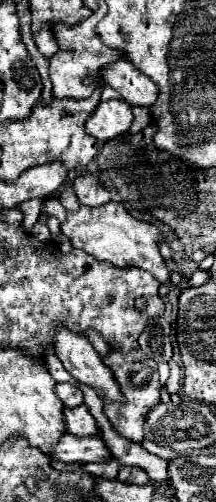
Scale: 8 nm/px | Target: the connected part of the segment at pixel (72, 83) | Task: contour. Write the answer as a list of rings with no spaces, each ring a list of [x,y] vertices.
[[[97,37],[91,39],[93,45],[85,47],[81,51],[71,53],[69,47],[61,47],[51,59],[49,59],[49,77],[53,83],[53,97],[65,99],[85,99],[93,93],[91,85],[83,85],[85,75],[99,77],[99,69],[111,61],[117,61],[123,57],[121,53],[115,53],[113,49],[107,49],[99,43]]]

